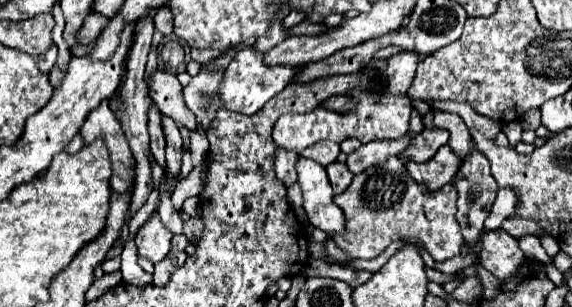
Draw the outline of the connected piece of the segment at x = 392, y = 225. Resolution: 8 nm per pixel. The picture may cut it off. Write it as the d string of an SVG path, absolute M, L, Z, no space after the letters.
M391 157L389 161L385 161L385 165L377 165L373 169L367 169L367 171L355 175L353 183L341 195L335 197L335 203L345 213L345 233L335 233L335 235L331 235L331 239L335 241L337 247L341 247L353 259L375 259L393 241L399 241L403 237L419 239L437 263L447 261L449 257L461 255L463 237L461 237L461 231L459 231L459 225L455 219L457 189L449 183L437 191L427 191L423 185L417 185L413 181L413 177L409 177L409 173L399 157Z

